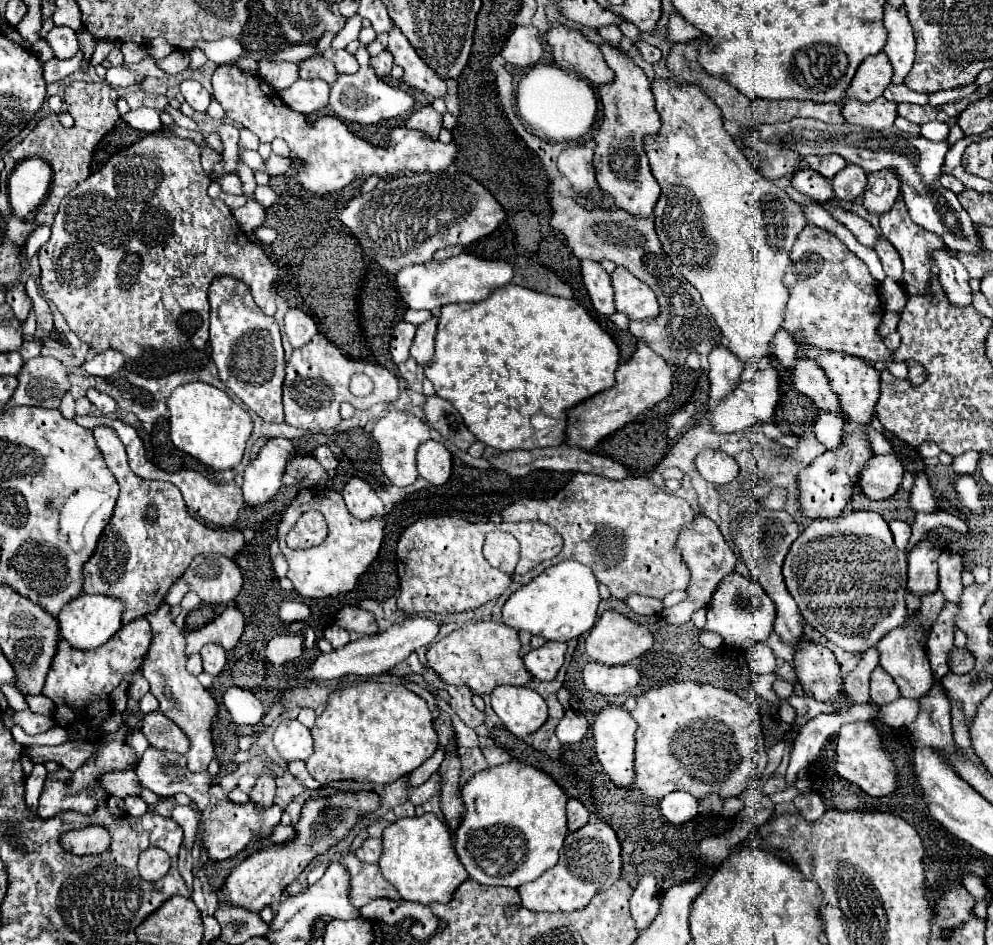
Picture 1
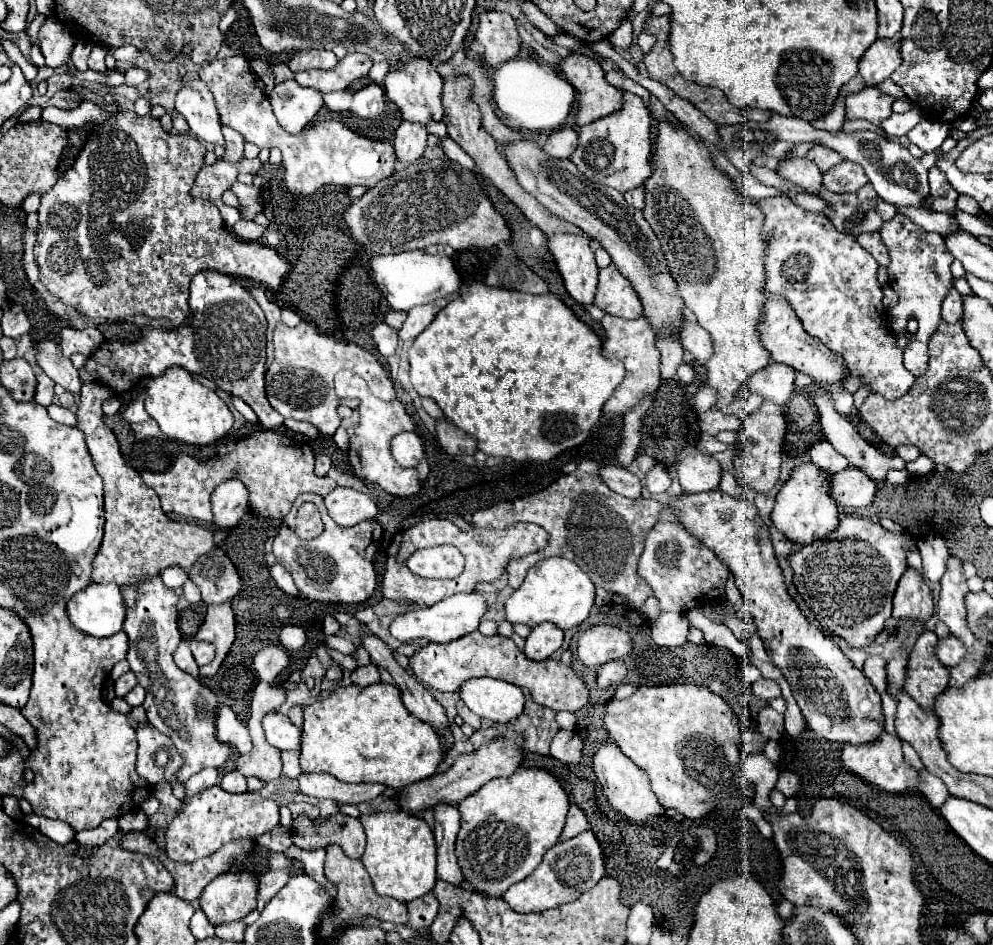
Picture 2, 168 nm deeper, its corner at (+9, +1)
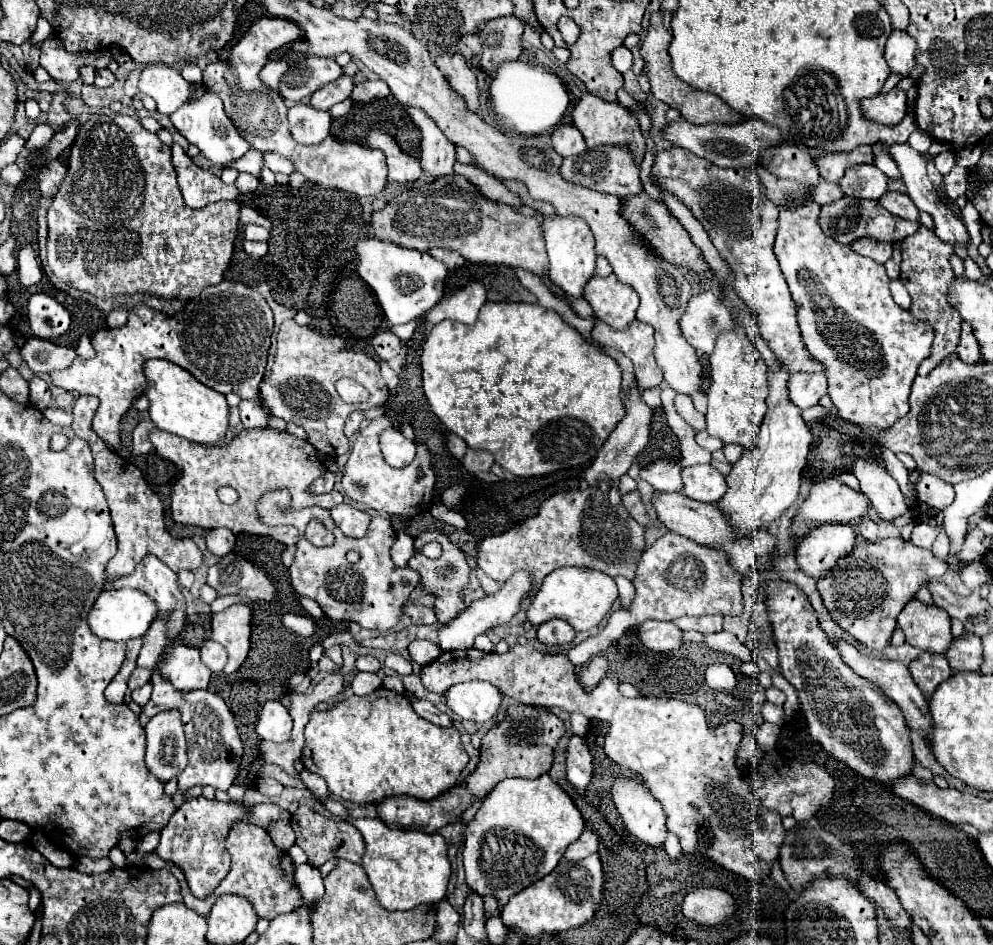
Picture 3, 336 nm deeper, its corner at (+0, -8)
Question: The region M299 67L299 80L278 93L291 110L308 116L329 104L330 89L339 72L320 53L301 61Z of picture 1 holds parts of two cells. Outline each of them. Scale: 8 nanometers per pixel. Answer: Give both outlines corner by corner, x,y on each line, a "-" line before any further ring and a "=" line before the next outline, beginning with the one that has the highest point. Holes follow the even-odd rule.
320,53
301,61
299,67
299,78
306,80
320,79
330,85
330,87
335,84
339,75
333,62
325,60
=
302,79
279,91
282,102
291,110
308,116
329,104
330,85
320,79

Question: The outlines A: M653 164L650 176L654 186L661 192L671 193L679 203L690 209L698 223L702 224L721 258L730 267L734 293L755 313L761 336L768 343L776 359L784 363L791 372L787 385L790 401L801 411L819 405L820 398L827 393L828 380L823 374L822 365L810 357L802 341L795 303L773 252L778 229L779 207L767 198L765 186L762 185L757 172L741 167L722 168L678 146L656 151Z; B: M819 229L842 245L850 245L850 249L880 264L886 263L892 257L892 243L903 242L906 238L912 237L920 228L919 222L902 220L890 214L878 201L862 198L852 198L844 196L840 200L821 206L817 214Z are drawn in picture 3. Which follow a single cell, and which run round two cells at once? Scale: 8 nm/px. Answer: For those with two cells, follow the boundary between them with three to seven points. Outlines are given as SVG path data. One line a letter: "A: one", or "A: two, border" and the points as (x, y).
A: two, border (791, 373), (795, 371), (822, 373)
B: two, border (891, 243), (880, 238), (865, 235), (855, 238), (849, 244)

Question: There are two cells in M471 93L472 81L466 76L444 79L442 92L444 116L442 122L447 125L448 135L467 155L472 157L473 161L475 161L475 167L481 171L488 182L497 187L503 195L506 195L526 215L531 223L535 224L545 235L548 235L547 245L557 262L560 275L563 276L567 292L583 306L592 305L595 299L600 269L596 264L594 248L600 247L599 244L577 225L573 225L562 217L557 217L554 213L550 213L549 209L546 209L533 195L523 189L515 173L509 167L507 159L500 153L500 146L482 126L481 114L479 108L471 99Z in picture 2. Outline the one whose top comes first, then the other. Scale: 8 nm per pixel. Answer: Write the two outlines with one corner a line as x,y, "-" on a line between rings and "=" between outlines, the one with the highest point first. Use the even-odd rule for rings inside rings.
458,76
458,78
445,78
442,92
442,103
444,107
444,116
442,122
447,125
447,132
467,155
470,155
475,161
475,167
485,178
487,178
490,184
494,185
506,195
510,201
522,211
527,219
531,223
535,224
545,235
552,237
557,234
572,234
574,236
583,237
591,245
591,248
600,247
592,237
585,233
577,225
565,221
562,217
557,217
554,213
550,213
549,209
546,209
544,205
541,205
533,195
530,195
523,189
523,186
519,184
515,173
509,167
507,159
500,153
500,146
497,142
486,132
481,124
481,114
477,105
473,103
471,99
472,93
472,81
466,76
=
572,234
552,235
548,237
547,245
569,295
583,306
592,305
600,269
594,248
583,237

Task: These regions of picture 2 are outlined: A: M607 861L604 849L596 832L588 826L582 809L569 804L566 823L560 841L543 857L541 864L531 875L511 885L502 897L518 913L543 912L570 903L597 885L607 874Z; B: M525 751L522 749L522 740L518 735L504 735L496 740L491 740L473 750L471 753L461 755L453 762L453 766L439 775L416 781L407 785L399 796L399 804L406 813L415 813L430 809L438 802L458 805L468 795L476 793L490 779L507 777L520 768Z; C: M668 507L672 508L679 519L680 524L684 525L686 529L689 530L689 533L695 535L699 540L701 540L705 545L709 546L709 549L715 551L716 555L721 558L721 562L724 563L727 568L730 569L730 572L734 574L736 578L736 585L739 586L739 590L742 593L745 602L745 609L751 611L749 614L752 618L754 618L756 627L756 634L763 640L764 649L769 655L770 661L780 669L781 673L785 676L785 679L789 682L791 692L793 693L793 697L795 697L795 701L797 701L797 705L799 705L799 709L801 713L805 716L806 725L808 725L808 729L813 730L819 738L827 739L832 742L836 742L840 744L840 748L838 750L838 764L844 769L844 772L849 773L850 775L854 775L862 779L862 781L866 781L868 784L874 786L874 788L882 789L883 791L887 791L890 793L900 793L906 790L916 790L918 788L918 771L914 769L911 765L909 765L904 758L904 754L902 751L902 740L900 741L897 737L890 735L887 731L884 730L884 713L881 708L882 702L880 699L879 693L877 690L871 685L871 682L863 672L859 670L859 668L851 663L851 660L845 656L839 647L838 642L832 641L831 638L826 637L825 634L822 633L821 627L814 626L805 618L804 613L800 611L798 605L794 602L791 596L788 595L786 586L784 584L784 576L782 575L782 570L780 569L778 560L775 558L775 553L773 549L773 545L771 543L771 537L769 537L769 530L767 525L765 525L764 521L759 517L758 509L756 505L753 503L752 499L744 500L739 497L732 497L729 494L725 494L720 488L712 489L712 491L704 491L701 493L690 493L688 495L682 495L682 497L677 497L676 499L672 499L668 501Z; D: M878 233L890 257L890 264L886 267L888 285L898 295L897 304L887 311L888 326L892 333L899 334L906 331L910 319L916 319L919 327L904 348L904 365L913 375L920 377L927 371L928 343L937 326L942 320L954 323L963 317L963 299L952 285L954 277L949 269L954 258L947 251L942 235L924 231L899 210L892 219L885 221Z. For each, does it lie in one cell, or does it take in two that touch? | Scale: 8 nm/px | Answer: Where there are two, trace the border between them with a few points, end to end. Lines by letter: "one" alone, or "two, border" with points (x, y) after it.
A: two, border (589, 827), (571, 838), (560, 840)
B: one
C: two, border (884, 730), (870, 741), (856, 744), (850, 742), (840, 744)
D: two, border (952, 285), (942, 298), (940, 305), (942, 319)

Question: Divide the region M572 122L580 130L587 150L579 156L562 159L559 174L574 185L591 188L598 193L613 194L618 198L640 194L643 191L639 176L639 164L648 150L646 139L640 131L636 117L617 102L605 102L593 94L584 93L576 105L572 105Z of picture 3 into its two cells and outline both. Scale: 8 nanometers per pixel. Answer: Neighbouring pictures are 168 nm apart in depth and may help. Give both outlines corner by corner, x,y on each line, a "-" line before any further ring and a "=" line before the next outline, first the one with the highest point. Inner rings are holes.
584,93
576,105
572,105
572,122
580,130
587,148
593,149
597,146
617,146
627,149
634,158
635,165
641,164
644,154
648,150
646,139
640,131
640,125
636,117
627,108
617,102
605,102
593,94
=
605,145
593,149
587,148
579,156
563,158
559,174
564,180
573,182
574,185
591,188
598,193
613,194
620,199
640,194
643,191
639,165
635,165
630,151
617,146

